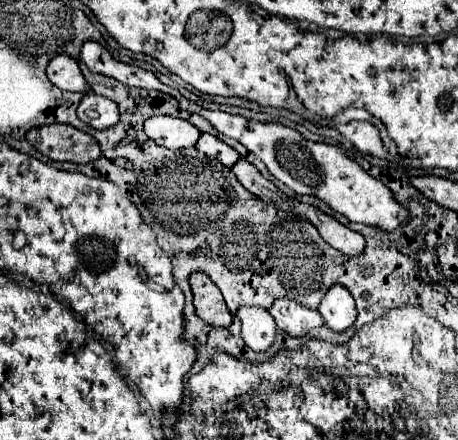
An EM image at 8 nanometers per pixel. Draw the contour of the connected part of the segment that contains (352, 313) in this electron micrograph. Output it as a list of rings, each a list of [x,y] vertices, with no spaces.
[[[333,284],[325,296],[319,302],[319,314],[323,316],[325,324],[329,328],[333,328],[335,332],[343,332],[349,326],[353,326],[355,318],[357,318],[357,310],[355,310],[355,300],[349,294],[349,290],[341,284]]]

